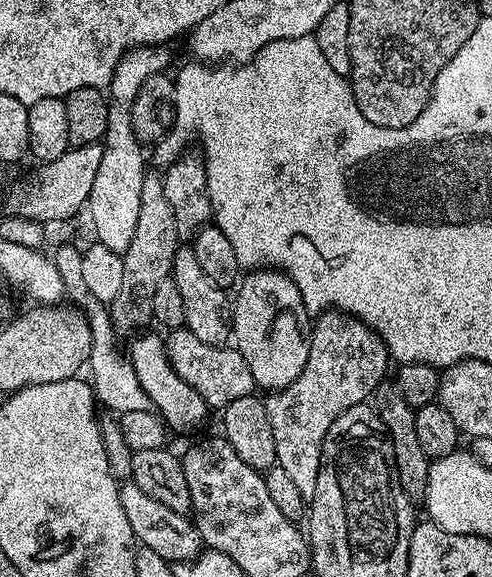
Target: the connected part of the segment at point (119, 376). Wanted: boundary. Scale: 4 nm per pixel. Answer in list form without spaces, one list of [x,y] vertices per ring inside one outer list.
[[[71,244],[61,245],[51,256],[53,264],[59,270],[59,276],[63,281],[66,299],[88,318],[91,329],[91,354],[89,355],[88,369],[91,370],[93,380],[91,387],[96,401],[107,407],[108,411],[121,415],[132,411],[150,409],[149,398],[136,378],[135,370],[124,353],[119,352],[117,339],[119,339],[113,319],[110,318],[108,305],[100,302],[85,284],[82,262],[82,249]]]

